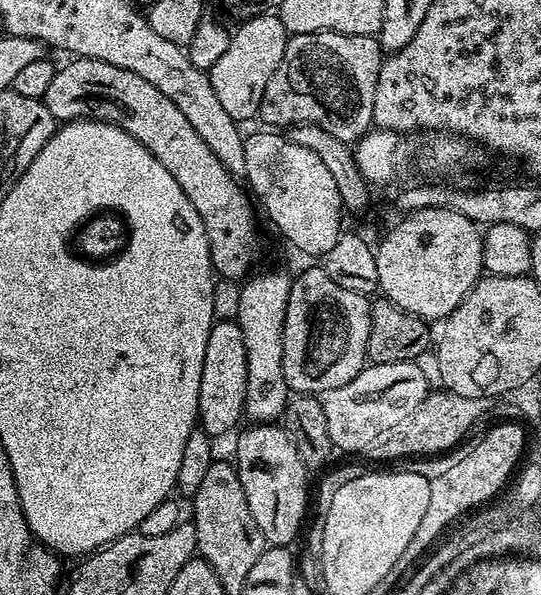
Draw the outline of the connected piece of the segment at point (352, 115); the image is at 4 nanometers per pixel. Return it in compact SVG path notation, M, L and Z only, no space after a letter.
M337 32L289 35L286 54L278 70L266 82L266 94L262 94L259 119L276 130L287 130L293 124L313 124L334 134L334 138L355 142L373 127L374 86L378 86L378 74L382 63L380 41L375 36L351 36Z

